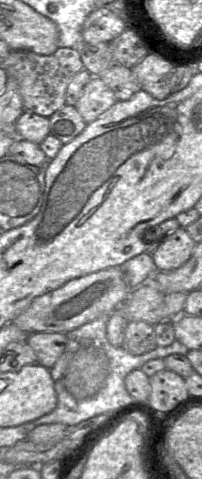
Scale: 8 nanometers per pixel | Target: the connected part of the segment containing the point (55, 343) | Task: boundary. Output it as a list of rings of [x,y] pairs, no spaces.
[[[35,332],[28,335],[26,342],[34,350],[37,363],[51,369],[66,348],[67,334]]]

